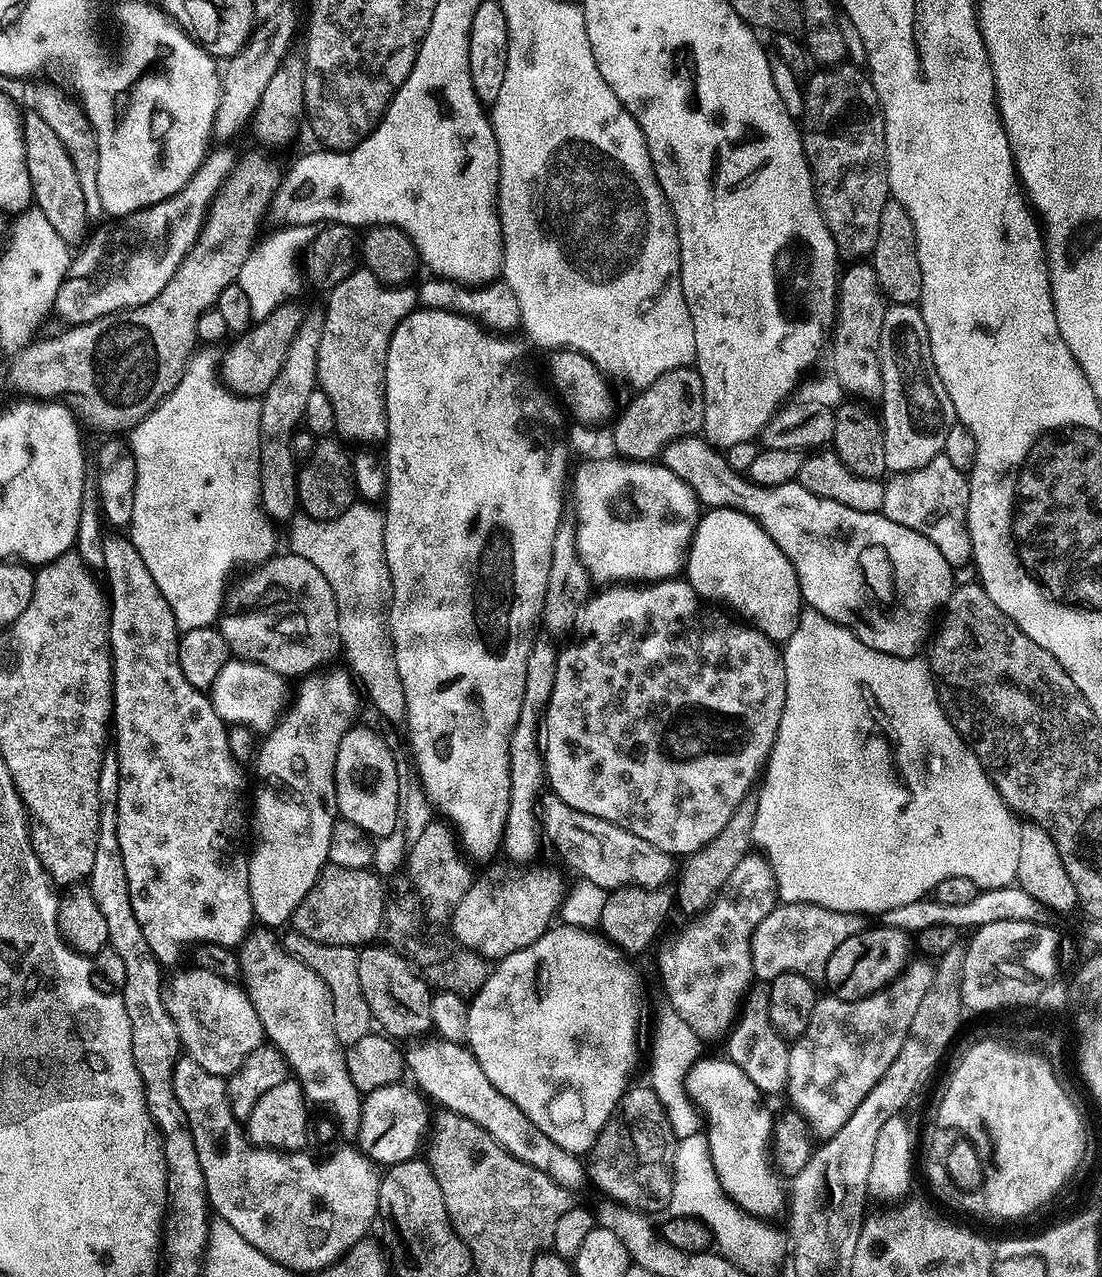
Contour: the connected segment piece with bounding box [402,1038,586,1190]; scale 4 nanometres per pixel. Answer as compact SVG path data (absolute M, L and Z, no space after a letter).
M420 1038L409 1043L412 1045L408 1052L406 1048L402 1057L407 1075L412 1075L411 1083L433 1105L441 1104L441 1109L470 1118L470 1122L482 1126L482 1130L486 1130L494 1142L514 1154L518 1162L526 1162L526 1166L534 1166L534 1170L542 1170L542 1174L554 1178L563 1188L576 1190L580 1183L585 1183L585 1161L577 1153L562 1150L558 1142L546 1138L546 1134L542 1134L542 1130L538 1130L538 1126L534 1126L534 1122L530 1122L530 1118L518 1110L518 1106L514 1106L514 1102L510 1102L502 1090L493 1086L486 1074L482 1074L482 1066L478 1066L474 1054L467 1046L443 1038L428 1039Z

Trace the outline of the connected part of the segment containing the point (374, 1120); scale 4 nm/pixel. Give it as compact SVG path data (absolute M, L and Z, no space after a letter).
M397 1082L390 1086L382 1086L363 1097L358 1125L358 1148L377 1166L391 1166L398 1162L415 1160L425 1147L426 1137L430 1132L430 1104L415 1087L405 1084Z

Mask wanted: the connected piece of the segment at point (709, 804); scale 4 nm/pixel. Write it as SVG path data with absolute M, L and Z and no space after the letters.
M687 579L616 582L601 588L604 589L590 595L580 607L574 627L577 644L569 648L561 647L556 657L554 688L550 690L548 705L544 707L542 717L542 755L546 784L555 796L566 802L566 806L630 830L630 834L646 838L650 846L658 846L658 850L668 852L674 858L687 858L718 838L718 834L722 834L732 815L753 791L767 765L778 726L782 722L782 710L786 706L784 657L781 649L774 646L774 642L759 630L735 619L727 620L723 611L705 603L688 585Z

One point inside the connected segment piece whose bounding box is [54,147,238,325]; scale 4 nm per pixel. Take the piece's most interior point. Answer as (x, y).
(126, 264)

